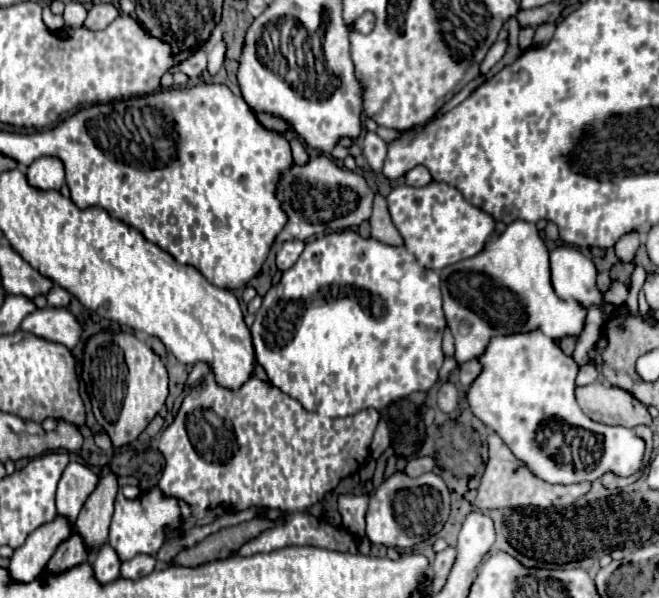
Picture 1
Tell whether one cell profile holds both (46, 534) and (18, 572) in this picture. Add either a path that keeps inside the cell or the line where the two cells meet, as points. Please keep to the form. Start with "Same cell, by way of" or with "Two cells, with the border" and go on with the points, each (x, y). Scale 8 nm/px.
Same cell, by way of (30, 569)

